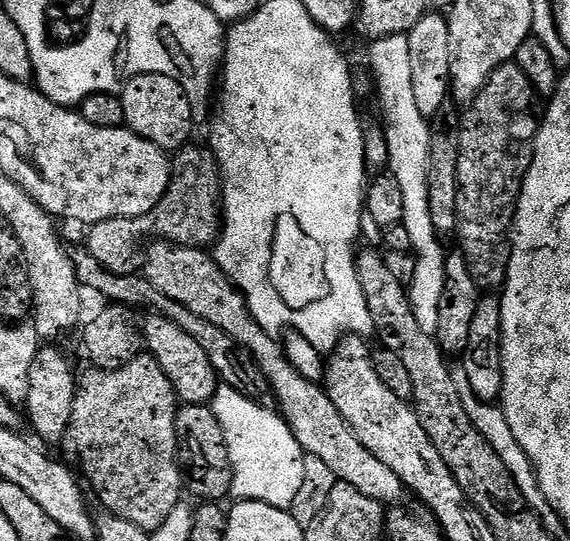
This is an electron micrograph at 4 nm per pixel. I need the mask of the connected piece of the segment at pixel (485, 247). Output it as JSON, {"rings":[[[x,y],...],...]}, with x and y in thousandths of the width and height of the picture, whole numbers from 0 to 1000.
{"rings":[[[891,113],[867,133],[856,146],[856,153],[835,176],[835,183],[823,189],[819,209],[809,211],[811,240],[807,242],[807,301],[804,303],[804,427],[800,433],[802,458],[814,471],[814,479],[821,486],[821,501],[828,501],[828,516],[835,516],[840,536],[846,538],[874,538],[888,525],[888,510],[891,508],[891,486],[895,484],[895,434],[902,412],[902,392],[909,386],[909,370],[916,359],[916,340],[923,329],[923,318],[930,314],[930,303],[937,292],[937,259],[944,253],[944,233],[947,229],[947,201],[937,196],[940,174],[933,153],[926,153],[926,139],[919,139],[919,131],[912,131],[912,124],[905,115]]]}

